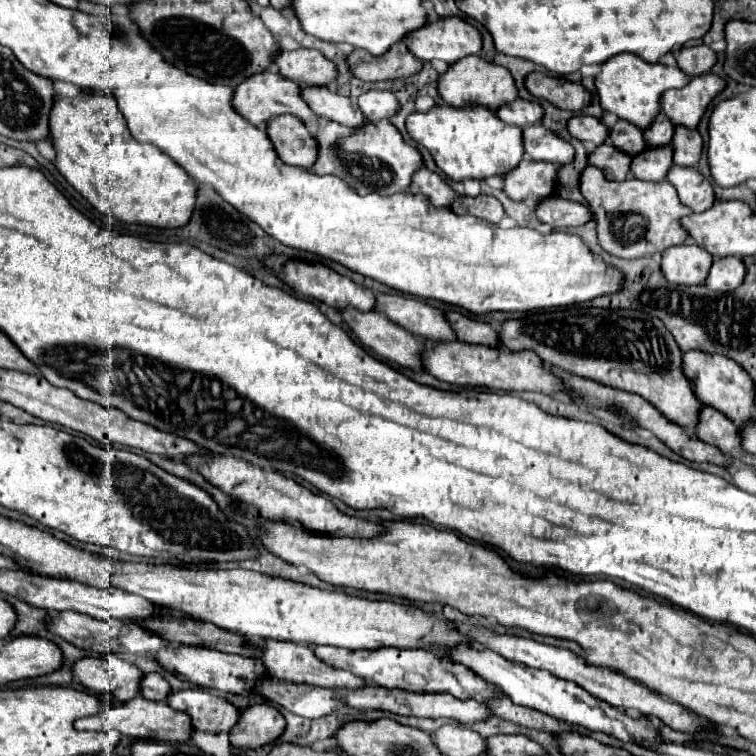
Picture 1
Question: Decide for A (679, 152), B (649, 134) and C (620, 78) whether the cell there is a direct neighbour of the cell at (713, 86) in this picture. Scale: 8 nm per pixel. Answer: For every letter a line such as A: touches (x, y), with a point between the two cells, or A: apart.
A: touches (685, 127)
B: touches (667, 118)
C: touches (669, 89)

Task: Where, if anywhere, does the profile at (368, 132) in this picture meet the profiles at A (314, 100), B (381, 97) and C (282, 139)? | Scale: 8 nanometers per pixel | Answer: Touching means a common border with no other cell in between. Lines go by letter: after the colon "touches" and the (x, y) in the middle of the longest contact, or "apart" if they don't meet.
A: touches (342, 124)
B: touches (378, 120)
C: touches (316, 151)

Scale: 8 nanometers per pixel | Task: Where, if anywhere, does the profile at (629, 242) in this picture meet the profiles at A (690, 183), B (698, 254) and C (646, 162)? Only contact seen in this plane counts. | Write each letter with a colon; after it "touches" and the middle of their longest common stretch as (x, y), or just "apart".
A: touches (678, 195)
B: touches (674, 245)
C: touches (646, 180)

